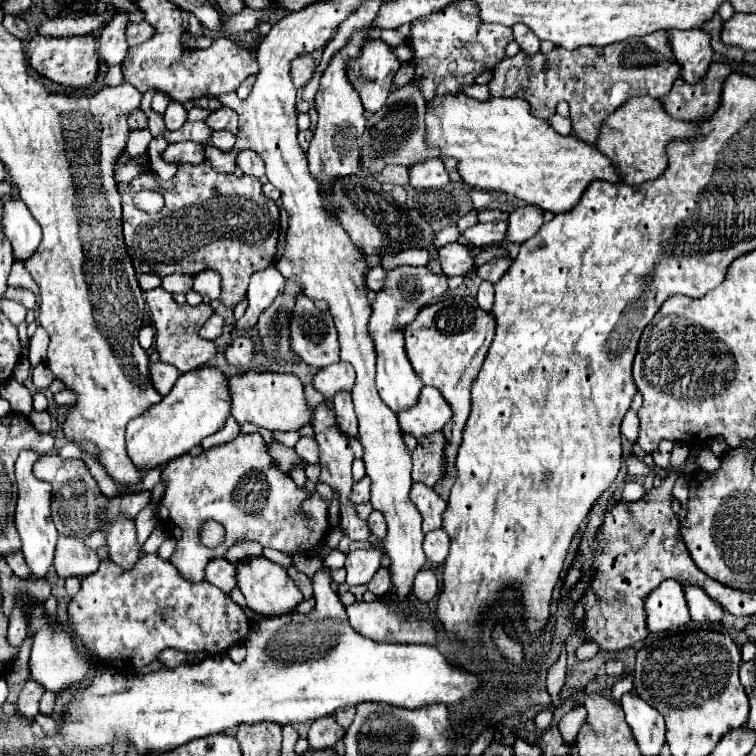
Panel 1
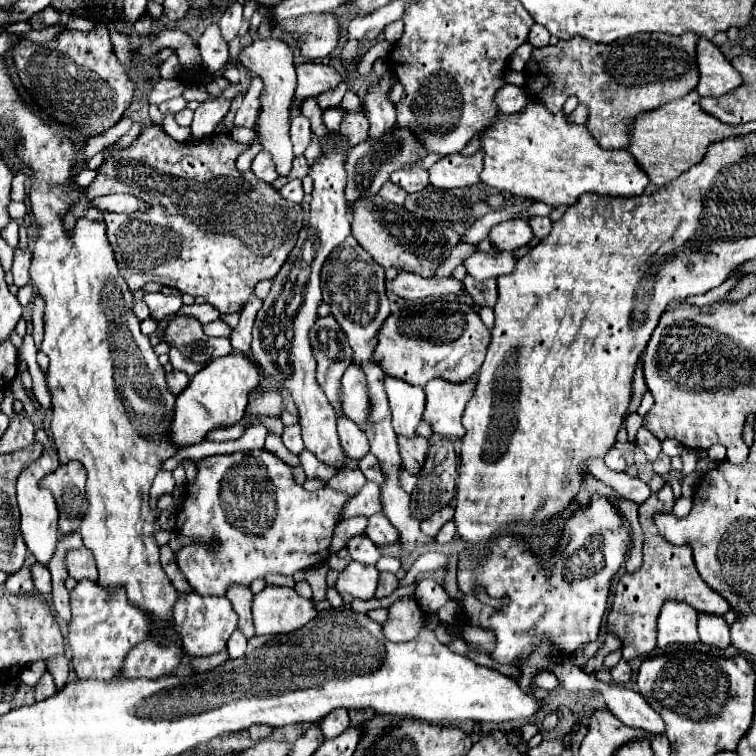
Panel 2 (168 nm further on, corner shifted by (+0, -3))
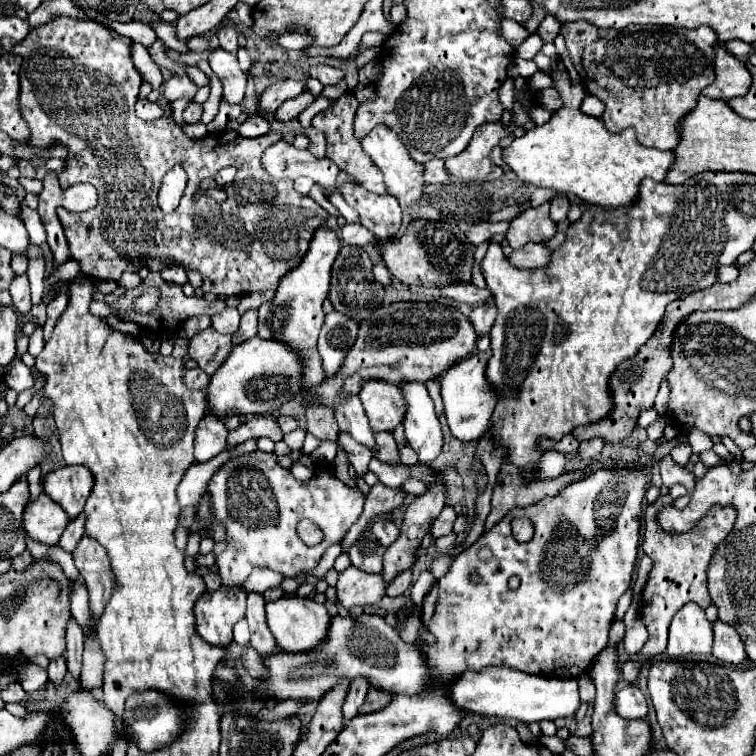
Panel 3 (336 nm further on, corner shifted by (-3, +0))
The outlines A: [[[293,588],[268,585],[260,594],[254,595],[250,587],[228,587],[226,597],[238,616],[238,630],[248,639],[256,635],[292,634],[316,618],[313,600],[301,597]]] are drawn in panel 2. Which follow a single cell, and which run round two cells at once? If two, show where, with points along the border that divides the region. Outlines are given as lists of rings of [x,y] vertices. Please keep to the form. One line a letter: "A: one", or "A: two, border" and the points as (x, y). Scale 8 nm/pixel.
A: two, border (254, 595), (251, 598), (251, 616), (256, 634)

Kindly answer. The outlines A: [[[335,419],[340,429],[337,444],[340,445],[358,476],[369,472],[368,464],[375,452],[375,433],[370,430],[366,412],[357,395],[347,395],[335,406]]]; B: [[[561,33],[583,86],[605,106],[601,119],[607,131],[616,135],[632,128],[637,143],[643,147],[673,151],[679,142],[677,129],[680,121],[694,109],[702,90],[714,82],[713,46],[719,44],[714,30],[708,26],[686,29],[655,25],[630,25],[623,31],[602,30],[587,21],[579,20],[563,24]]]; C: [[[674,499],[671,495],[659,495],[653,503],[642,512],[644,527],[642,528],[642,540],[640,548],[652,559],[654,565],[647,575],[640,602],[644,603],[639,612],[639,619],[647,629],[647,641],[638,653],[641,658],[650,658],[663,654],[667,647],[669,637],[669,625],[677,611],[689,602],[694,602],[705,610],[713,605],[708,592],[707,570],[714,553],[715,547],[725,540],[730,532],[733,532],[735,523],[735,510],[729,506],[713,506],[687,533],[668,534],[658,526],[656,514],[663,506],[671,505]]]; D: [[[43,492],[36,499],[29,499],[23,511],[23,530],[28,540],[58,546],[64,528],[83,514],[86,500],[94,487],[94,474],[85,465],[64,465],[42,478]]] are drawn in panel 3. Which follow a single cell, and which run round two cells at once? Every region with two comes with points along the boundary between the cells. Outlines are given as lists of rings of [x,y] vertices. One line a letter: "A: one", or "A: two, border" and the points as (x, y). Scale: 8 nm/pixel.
A: two, border (340, 432), (345, 430), (355, 439), (364, 443), (373, 453)
B: one
C: one
D: two, border (42, 492), (45, 492), (56, 502), (71, 519)

